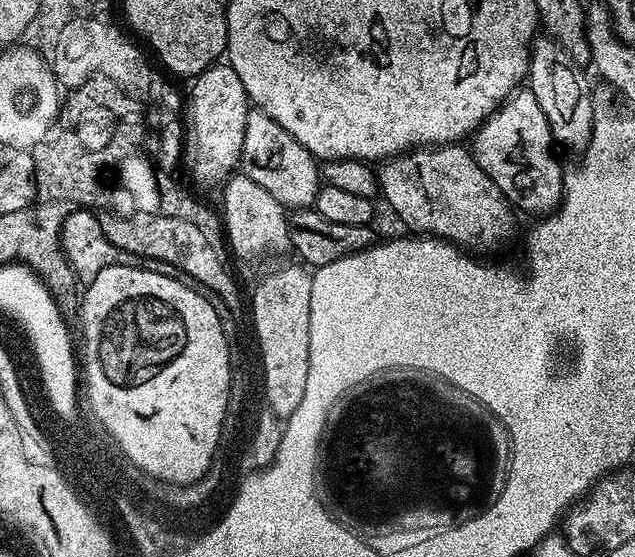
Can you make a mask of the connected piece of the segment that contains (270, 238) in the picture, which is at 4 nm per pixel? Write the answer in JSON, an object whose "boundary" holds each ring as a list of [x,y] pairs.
{"boundary":[[[234,173],[225,180],[220,213],[225,230],[225,238],[230,251],[244,261],[252,261],[264,255],[274,255],[288,251],[288,218],[286,209],[267,193],[266,189],[250,180],[248,175]]]}

